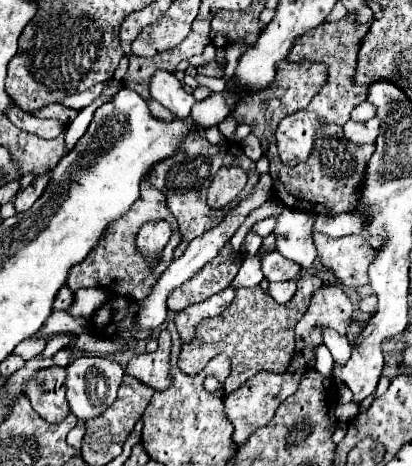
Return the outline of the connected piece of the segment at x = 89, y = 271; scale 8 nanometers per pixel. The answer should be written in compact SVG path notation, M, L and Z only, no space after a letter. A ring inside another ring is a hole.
M144 180L142 196L138 198L138 204L134 204L134 208L130 208L130 212L126 212L126 216L122 216L122 220L116 220L114 224L110 224L110 228L106 228L106 236L102 238L102 242L98 242L96 248L90 250L90 256L86 256L86 260L82 264L74 264L74 268L70 268L66 286L72 290L102 288L102 290L108 290L108 292L114 292L120 296L128 296L128 298L132 296L132 300L142 302L152 292L158 276L162 276L166 266L175 259L174 250L181 243L181 238L182 236L178 232L178 222L174 220L170 208L166 206L166 196L162 196L162 192L158 192L148 180ZM150 220L168 220L172 224L170 242L162 252L162 262L154 270L148 270L148 266L144 264L144 258L140 254L132 254L132 244L136 238L136 232L140 230L142 224L146 224Z

